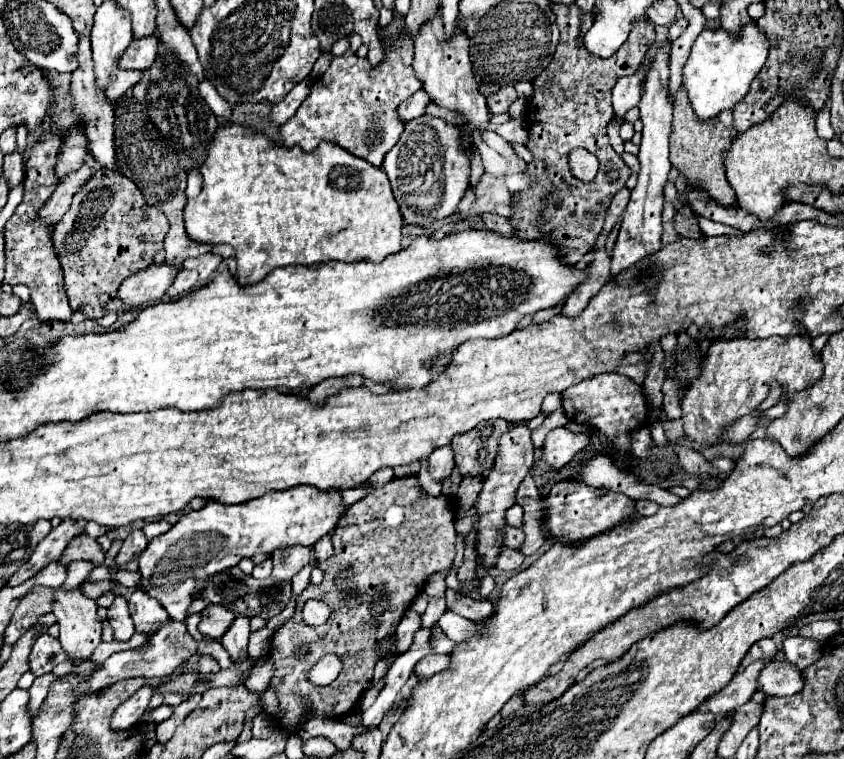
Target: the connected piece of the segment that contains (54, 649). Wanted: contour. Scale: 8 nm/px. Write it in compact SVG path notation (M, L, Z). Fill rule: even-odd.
M40 634L38 640L34 642L32 646L32 652L30 652L30 670L32 674L40 676L40 674L46 674L50 672L56 664L64 662L68 656L64 652L64 648L60 646L60 640L52 638L50 634Z

